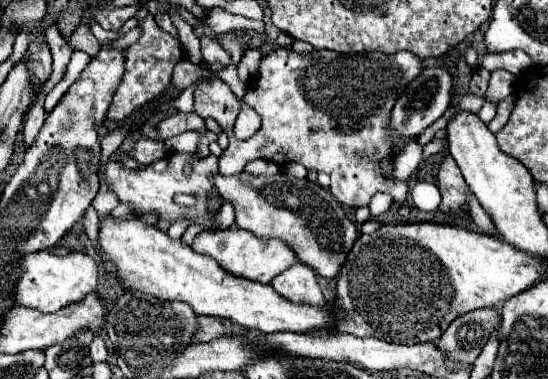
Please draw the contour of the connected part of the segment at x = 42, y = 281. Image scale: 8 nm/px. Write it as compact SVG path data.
M50 251L30 253L24 257L24 271L16 285L16 303L24 307L34 307L44 313L54 313L70 303L82 301L88 293L98 287L98 265L96 261L80 251L72 251L58 257Z

